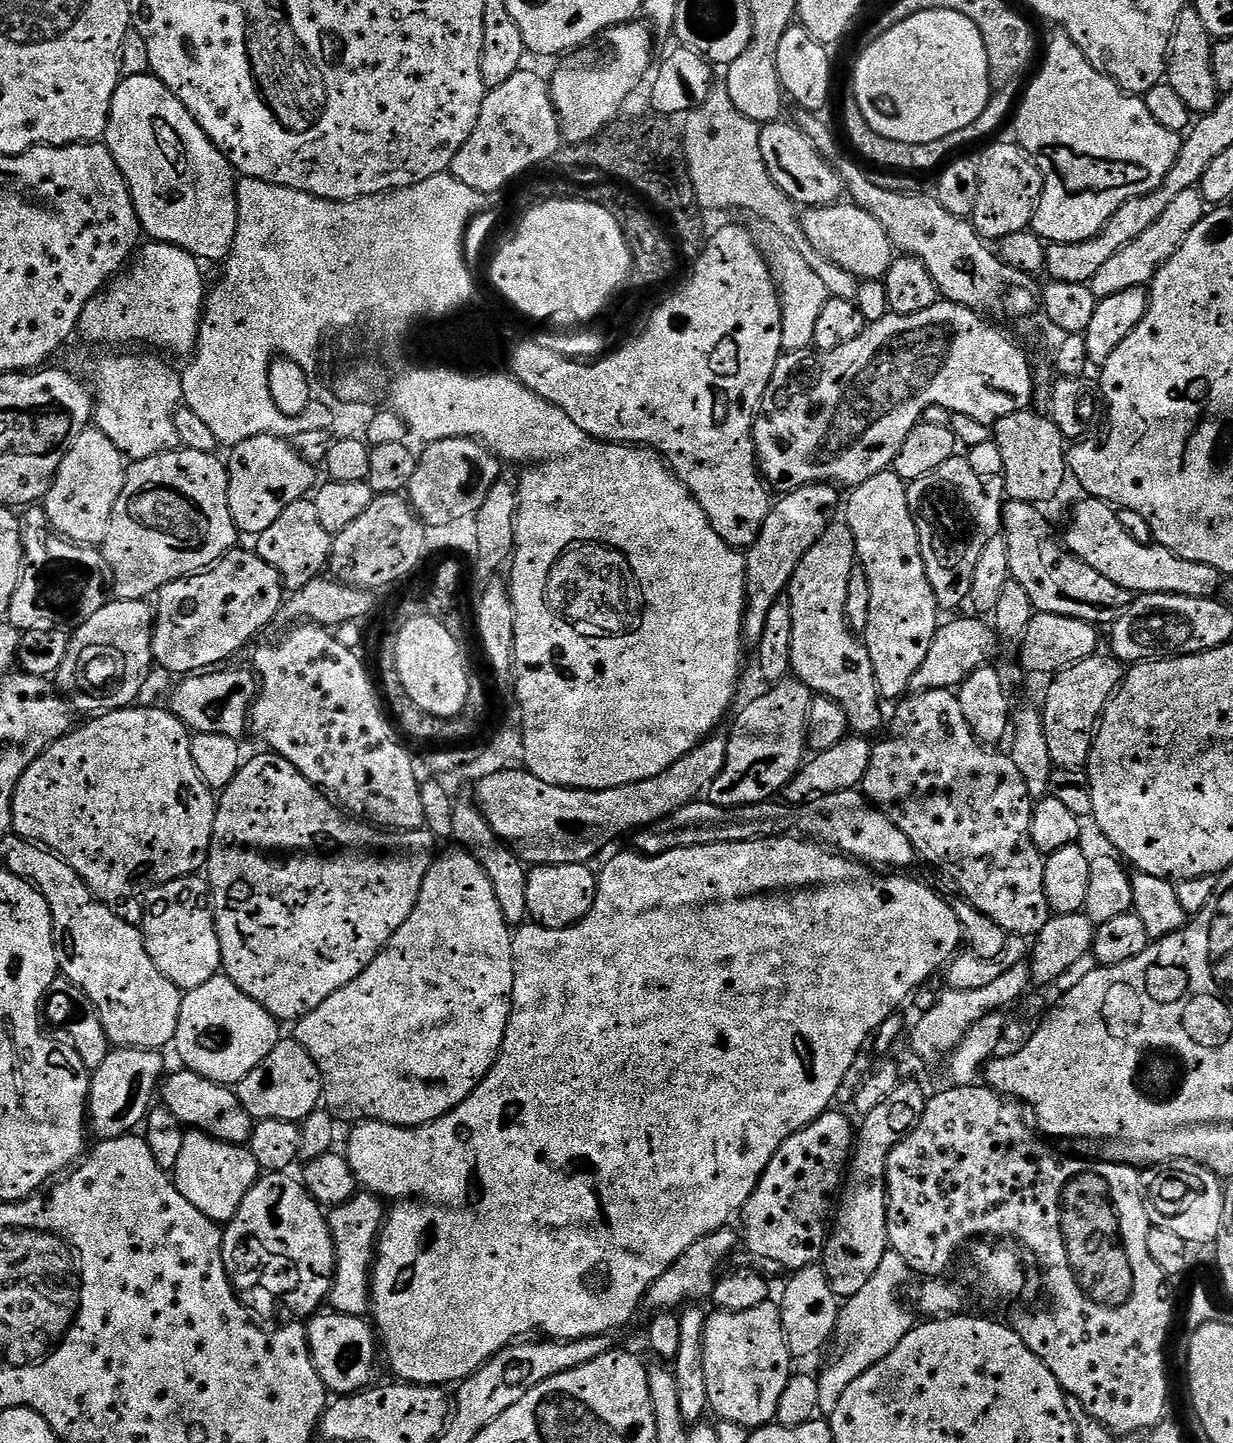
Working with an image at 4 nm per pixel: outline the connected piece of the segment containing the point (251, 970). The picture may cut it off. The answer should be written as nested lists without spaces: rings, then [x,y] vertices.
[[[264,750],[261,756],[256,756],[253,760],[245,759],[234,782],[230,782],[230,786],[226,786],[219,793],[214,818],[214,834],[206,865],[210,899],[216,913],[223,975],[232,979],[234,986],[238,986],[242,994],[250,994],[250,998],[254,998],[254,1002],[262,1005],[275,1020],[295,1022],[310,1014],[310,1010],[318,1010],[318,1006],[322,1006],[322,1002],[326,1002],[326,998],[330,998],[334,990],[342,990],[342,986],[354,982],[354,978],[358,978],[358,974],[362,974],[362,970],[366,970],[366,966],[370,966],[370,962],[378,958],[378,954],[388,945],[390,938],[394,938],[398,926],[402,926],[402,922],[410,918],[418,902],[418,894],[422,890],[426,870],[430,870],[434,853],[437,851],[436,844],[438,844],[437,837],[424,828],[414,828],[410,832],[381,830],[379,827],[345,814],[321,789],[311,784],[293,764],[286,762],[286,758],[276,755],[271,750]]]

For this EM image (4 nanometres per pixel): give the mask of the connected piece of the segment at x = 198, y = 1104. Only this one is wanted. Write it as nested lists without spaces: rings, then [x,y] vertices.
[[[179,1071],[173,1076],[171,1073],[163,1081],[163,1107],[174,1113],[185,1129],[204,1132],[208,1136],[213,1136],[215,1140],[227,1144],[247,1145],[252,1139],[254,1121],[250,1114],[246,1114],[242,1102],[238,1102],[235,1091],[231,1087],[202,1078],[197,1072]]]

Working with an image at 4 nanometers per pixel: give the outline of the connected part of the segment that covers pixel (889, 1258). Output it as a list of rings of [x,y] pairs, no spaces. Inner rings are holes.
[[[889,1250],[882,1258],[882,1263],[878,1265],[878,1270],[874,1270],[870,1282],[866,1282],[866,1286],[862,1286],[858,1294],[843,1301],[835,1335],[835,1339],[838,1342],[840,1340],[843,1349],[836,1360],[818,1372],[820,1381],[818,1406],[821,1413],[831,1414],[838,1406],[838,1402],[842,1402],[846,1386],[850,1386],[850,1382],[862,1378],[866,1370],[882,1362],[882,1358],[886,1358],[886,1354],[890,1354],[890,1350],[894,1350],[894,1346],[898,1346],[898,1342],[902,1342],[902,1338],[906,1338],[906,1334],[910,1334],[910,1330],[916,1327],[918,1320],[917,1317],[912,1317],[913,1309],[911,1307],[908,1309],[900,1301],[900,1291],[907,1286],[908,1279],[913,1279],[913,1276],[906,1266],[906,1261],[896,1252]]]

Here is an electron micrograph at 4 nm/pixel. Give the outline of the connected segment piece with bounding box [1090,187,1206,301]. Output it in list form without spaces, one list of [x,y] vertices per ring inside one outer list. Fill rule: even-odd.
[[[1197,187],[1178,194],[1154,226],[1148,227],[1134,242],[1128,243],[1098,270],[1090,285],[1093,294],[1101,301],[1113,294],[1118,294],[1121,290],[1149,285],[1158,269],[1180,248],[1181,242],[1188,237],[1190,230],[1201,221],[1205,214],[1204,197]]]

